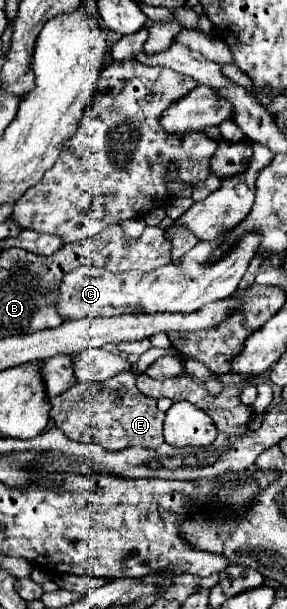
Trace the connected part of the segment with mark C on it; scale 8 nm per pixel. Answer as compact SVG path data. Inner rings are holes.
M224 232L214 242L198 242L180 264L168 264L150 272L128 270L128 272L108 272L96 266L80 266L68 272L62 278L56 308L64 320L78 318L96 318L96 316L122 316L122 314L156 314L156 312L196 312L204 304L224 300L232 296L242 280L250 260L254 258L260 236L246 234L242 240L230 248L230 254L222 256L218 262L208 262L210 252L214 252L222 244Z

